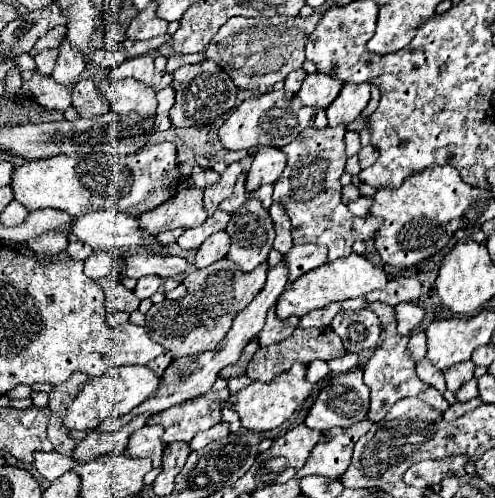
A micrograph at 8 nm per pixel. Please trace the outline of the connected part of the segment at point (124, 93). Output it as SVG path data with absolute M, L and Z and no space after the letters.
M96 78L96 86L108 98L112 110L118 116L124 116L128 112L138 112L140 116L156 116L156 90L148 88L146 84L140 84L132 78L116 84L112 84L110 78Z

